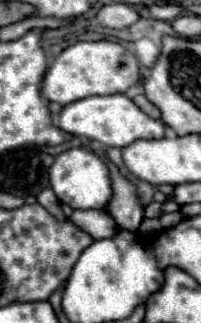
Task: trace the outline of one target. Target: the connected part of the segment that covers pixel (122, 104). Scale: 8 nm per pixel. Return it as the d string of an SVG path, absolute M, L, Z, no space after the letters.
M112 94L112 96L90 96L90 98L76 100L68 106L64 106L60 112L60 128L74 136L98 140L106 146L126 148L134 140L140 140L140 138L144 138L144 140L164 138L166 124L144 114L128 96Z

